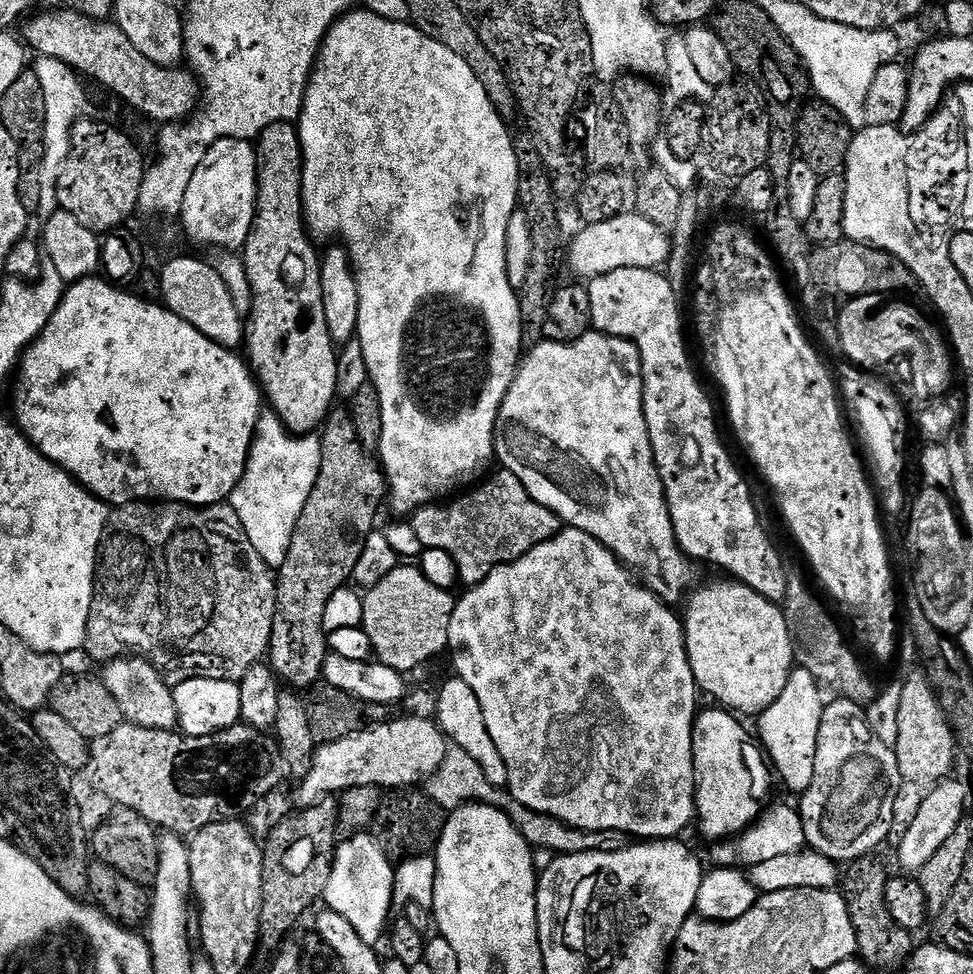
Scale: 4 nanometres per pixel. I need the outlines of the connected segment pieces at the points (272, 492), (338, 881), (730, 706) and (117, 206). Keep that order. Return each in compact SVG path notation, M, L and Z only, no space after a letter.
M275 414L261 415L260 421L256 423L256 437L248 451L246 470L232 492L230 503L242 522L246 538L250 538L250 546L254 546L254 550L258 550L258 554L262 554L262 558L270 565L283 564L290 550L296 524L302 518L302 510L316 485L321 458L322 440L319 435L293 434L284 427L280 417Z
M355 833L350 838L337 849L330 882L322 898L329 911L342 914L358 936L374 946L378 944L384 926L387 927L386 920L394 908L395 867L371 833Z
M720 578L717 584L708 584L696 593L691 593L688 617L683 617L684 645L688 648L688 661L701 693L709 692L717 705L733 713L745 712L753 718L759 717L771 704L775 704L786 682L792 676L792 640L794 632L789 619L779 603L772 603L750 586L735 578Z
M81 118L72 127L68 159L59 169L60 177L54 180L56 203L63 211L74 214L82 226L97 234L107 234L127 225L124 223L131 218L132 211L137 211L145 171L146 162L126 133Z

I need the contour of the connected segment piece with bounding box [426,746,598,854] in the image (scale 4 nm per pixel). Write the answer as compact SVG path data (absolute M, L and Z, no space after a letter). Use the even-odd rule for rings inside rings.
M450 746L444 748L444 757L438 766L438 770L433 772L427 781L427 795L432 797L438 807L445 810L455 810L462 804L469 802L483 802L492 804L495 808L503 808L508 813L508 817L513 820L525 833L536 835L537 845L545 844L548 848L553 848L553 853L567 854L570 852L594 852L597 851L597 833L584 832L581 828L572 828L562 820L545 818L528 808L524 808L517 800L512 799L511 795L503 788L496 788L486 778L482 766L473 758L470 753L462 746Z

